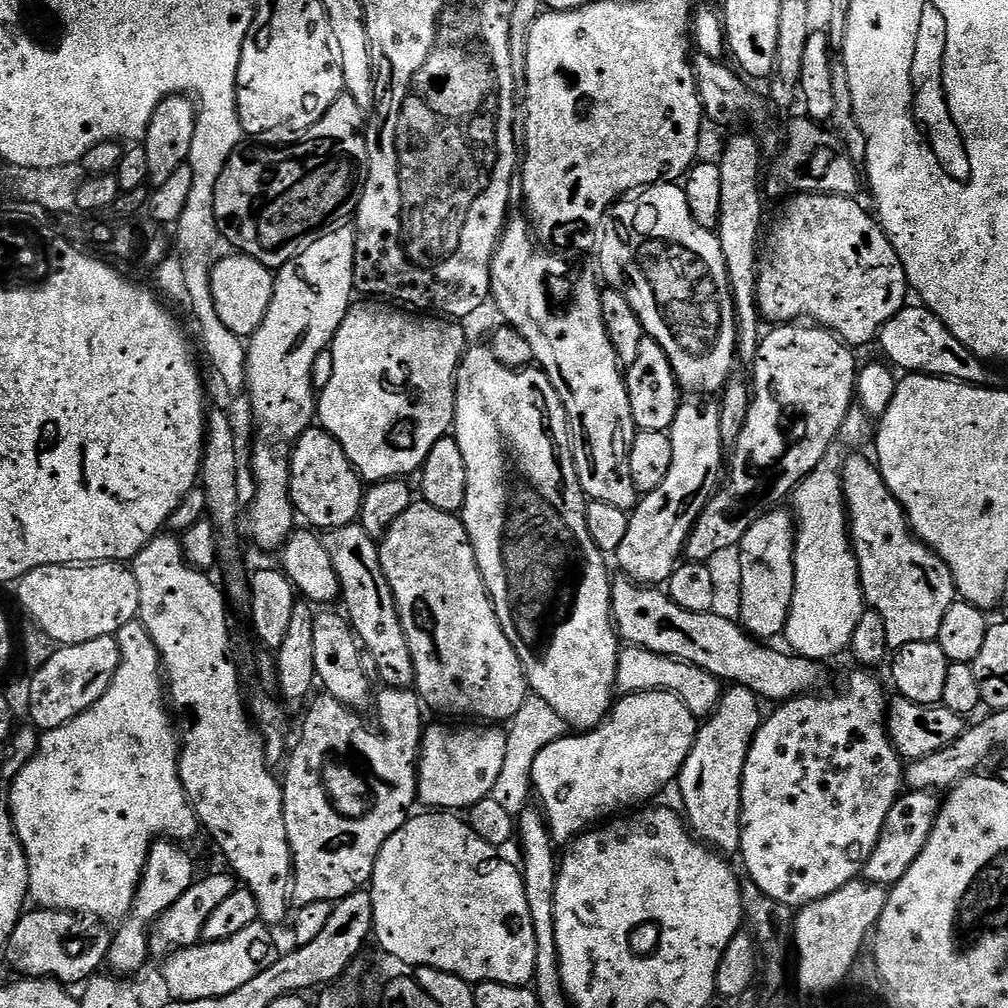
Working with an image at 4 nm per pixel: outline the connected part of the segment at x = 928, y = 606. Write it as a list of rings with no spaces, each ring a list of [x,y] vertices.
[[[852,454],[845,460],[842,475],[852,549],[858,562],[865,605],[871,611],[882,614],[882,622],[886,622],[889,649],[895,650],[910,642],[935,640],[938,630],[942,630],[942,618],[946,618],[946,610],[950,610],[950,606],[958,600],[950,566],[946,566],[940,555],[933,552],[927,544],[923,544],[912,531],[904,507],[890,494],[879,467],[869,457],[868,461],[866,457],[858,455]]]

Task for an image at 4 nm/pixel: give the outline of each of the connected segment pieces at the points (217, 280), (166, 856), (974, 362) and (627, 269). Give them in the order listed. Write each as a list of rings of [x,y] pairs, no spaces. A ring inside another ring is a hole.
[[[243,254],[224,256],[210,268],[210,290],[214,294],[214,307],[228,329],[242,338],[250,338],[262,326],[270,298],[274,294],[274,272],[260,260]]]
[[[161,838],[152,845],[152,849],[148,852],[148,860],[144,864],[144,872],[140,875],[140,885],[136,887],[134,894],[134,902],[132,910],[128,913],[126,919],[119,925],[120,929],[115,929],[112,937],[112,945],[108,951],[107,967],[113,973],[119,974],[121,977],[131,977],[131,972],[136,972],[143,966],[147,960],[150,960],[148,951],[148,937],[153,923],[159,918],[163,912],[168,912],[170,906],[174,906],[174,902],[178,902],[178,898],[182,898],[182,894],[186,894],[186,890],[190,890],[192,881],[197,879],[196,864],[192,861],[192,856],[187,852],[187,847],[181,846],[177,841],[171,838]]]
[[[908,304],[883,325],[878,337],[887,361],[899,371],[911,374],[922,373],[925,376],[936,376],[944,379],[962,381],[964,384],[986,386],[991,383],[989,368],[985,361],[974,355],[968,347],[963,346],[958,338],[954,338],[946,329],[941,319],[921,304]]]
[[[665,182],[663,184],[651,184],[649,188],[642,188],[639,192],[621,198],[612,206],[611,212],[606,217],[602,239],[598,245],[600,252],[600,268],[603,279],[608,280],[613,289],[623,292],[624,297],[642,322],[645,337],[649,340],[656,340],[662,350],[666,350],[666,358],[670,358],[670,366],[676,375],[676,383],[688,394],[716,394],[723,389],[729,380],[733,379],[732,367],[737,367],[738,357],[736,354],[736,311],[732,301],[732,291],[728,281],[726,270],[726,258],[722,258],[722,246],[720,237],[711,228],[702,227],[691,213],[687,205],[686,194],[683,187],[676,182]]]

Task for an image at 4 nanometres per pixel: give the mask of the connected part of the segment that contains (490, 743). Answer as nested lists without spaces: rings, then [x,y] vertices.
[[[429,723],[424,730],[424,739],[420,742],[420,763],[416,770],[416,794],[419,803],[427,806],[432,810],[460,810],[456,808],[471,809],[473,804],[479,800],[489,799],[494,790],[494,782],[498,782],[498,774],[502,774],[502,762],[506,758],[506,742],[508,741],[508,733],[500,726],[476,726],[480,728],[451,728],[448,724],[432,724]]]

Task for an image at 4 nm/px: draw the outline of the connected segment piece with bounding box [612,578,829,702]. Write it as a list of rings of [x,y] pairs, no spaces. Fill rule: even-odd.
[[[627,578],[612,581],[612,618],[625,645],[645,648],[671,660],[698,666],[715,676],[717,681],[748,688],[764,702],[793,700],[795,696],[810,696],[827,689],[824,688],[828,684],[827,663],[798,656],[788,650],[779,652],[772,648],[776,646],[749,636],[735,619],[727,620],[718,613],[716,610],[682,610],[682,606],[668,597],[667,591],[656,586],[637,584]]]

